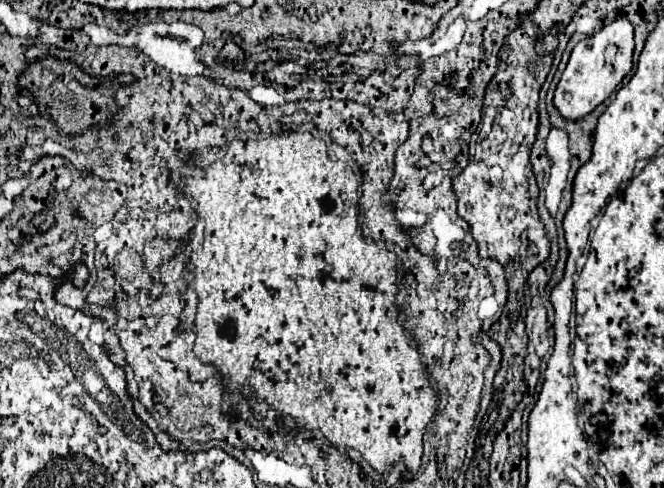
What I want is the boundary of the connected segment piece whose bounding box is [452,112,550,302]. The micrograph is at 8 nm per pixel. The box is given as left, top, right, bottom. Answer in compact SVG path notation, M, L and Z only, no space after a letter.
M498 112L490 134L480 142L478 154L474 154L470 164L452 180L454 194L458 194L458 214L470 224L478 254L482 258L496 258L504 264L508 300L514 302L524 298L530 272L550 256L550 240L536 208L538 186L530 164L532 144L534 140L528 140L508 116L500 116Z

